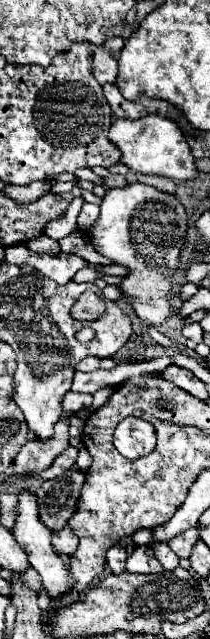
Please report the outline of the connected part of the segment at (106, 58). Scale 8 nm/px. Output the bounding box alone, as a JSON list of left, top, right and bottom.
[91,50,117,84]

